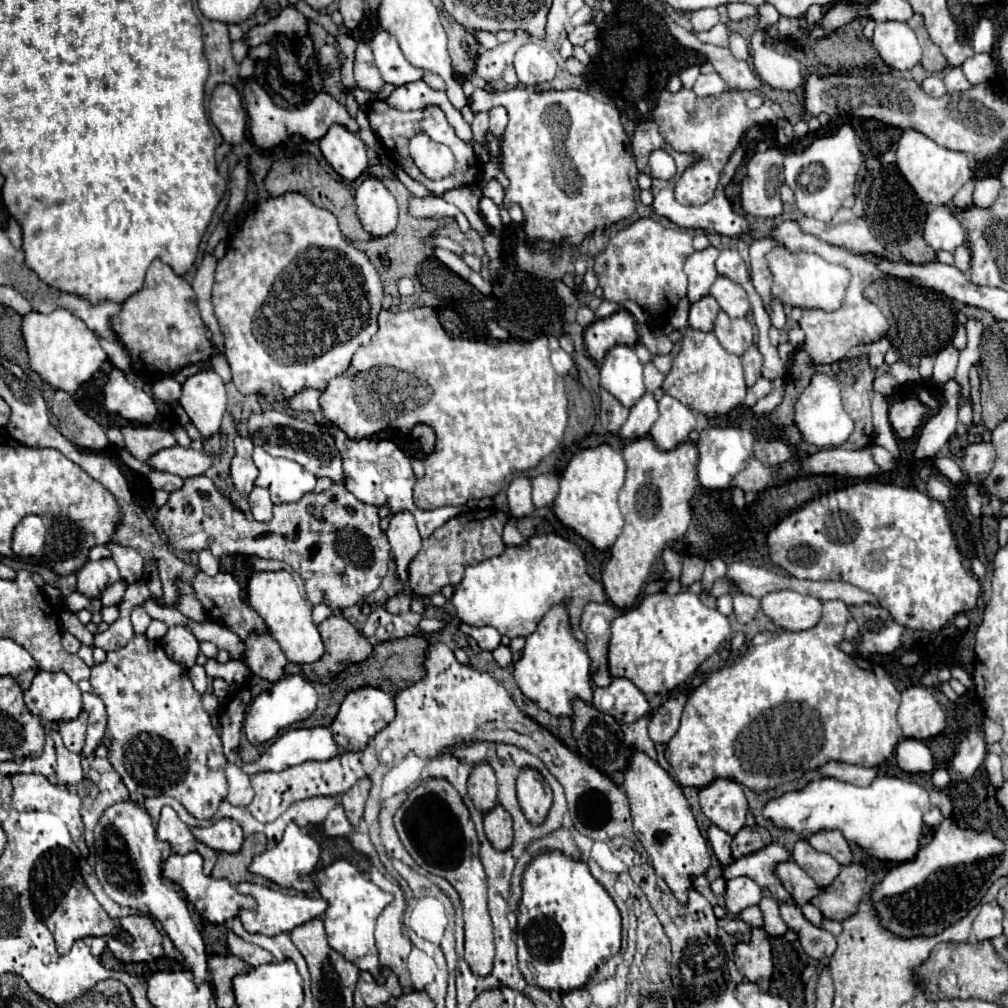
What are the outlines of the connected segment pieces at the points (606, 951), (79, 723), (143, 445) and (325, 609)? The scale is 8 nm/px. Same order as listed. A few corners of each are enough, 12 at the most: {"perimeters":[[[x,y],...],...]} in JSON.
{"perimeters":[[[536,857],[518,965],[544,991],[584,987],[621,949],[621,915],[584,861]],[[82,711],[72,721],[60,721],[64,745],[72,753],[82,753],[86,719]],[[124,425],[126,449],[140,461],[178,445],[170,431]],[[324,603],[314,606],[312,620],[320,624],[331,615],[332,610]]]}

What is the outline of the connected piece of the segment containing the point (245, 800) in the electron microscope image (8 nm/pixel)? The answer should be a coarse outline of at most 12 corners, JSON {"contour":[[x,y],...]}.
{"contour":[[226,763],[230,785],[226,801],[246,807],[254,797],[250,777]]}

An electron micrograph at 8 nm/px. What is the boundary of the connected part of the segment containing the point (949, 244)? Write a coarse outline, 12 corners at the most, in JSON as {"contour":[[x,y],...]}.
{"contour":[[948,205],[926,217],[924,239],[932,249],[952,253],[966,231]]}

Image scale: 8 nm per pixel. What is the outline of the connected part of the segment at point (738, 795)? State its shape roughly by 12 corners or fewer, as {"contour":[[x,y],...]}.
{"contour":[[716,777],[698,791],[704,815],[726,833],[746,825],[740,783]]}

